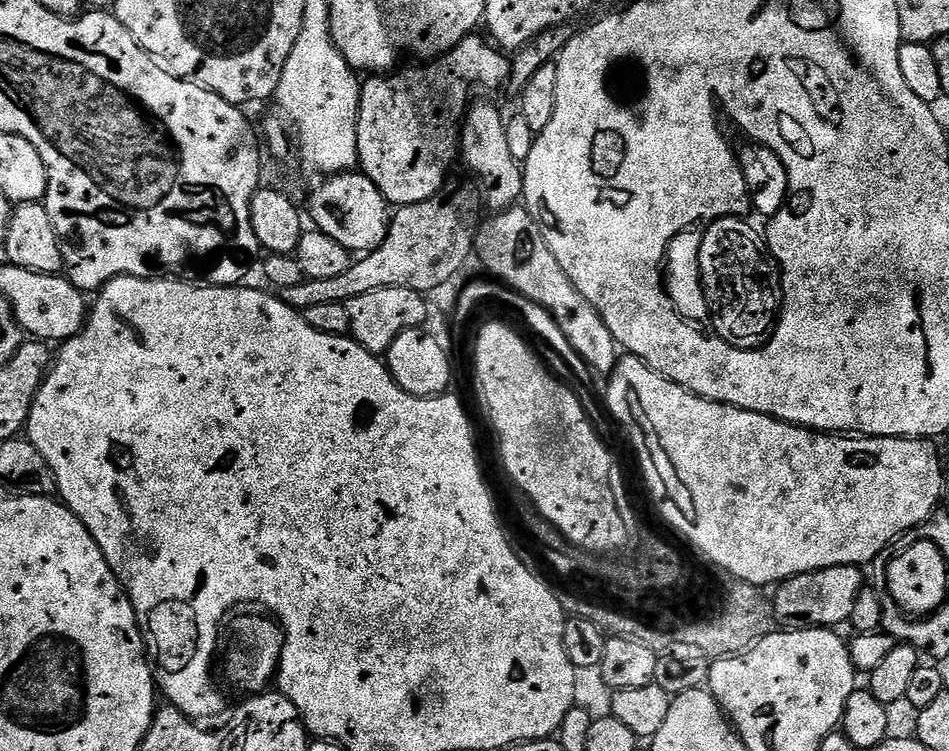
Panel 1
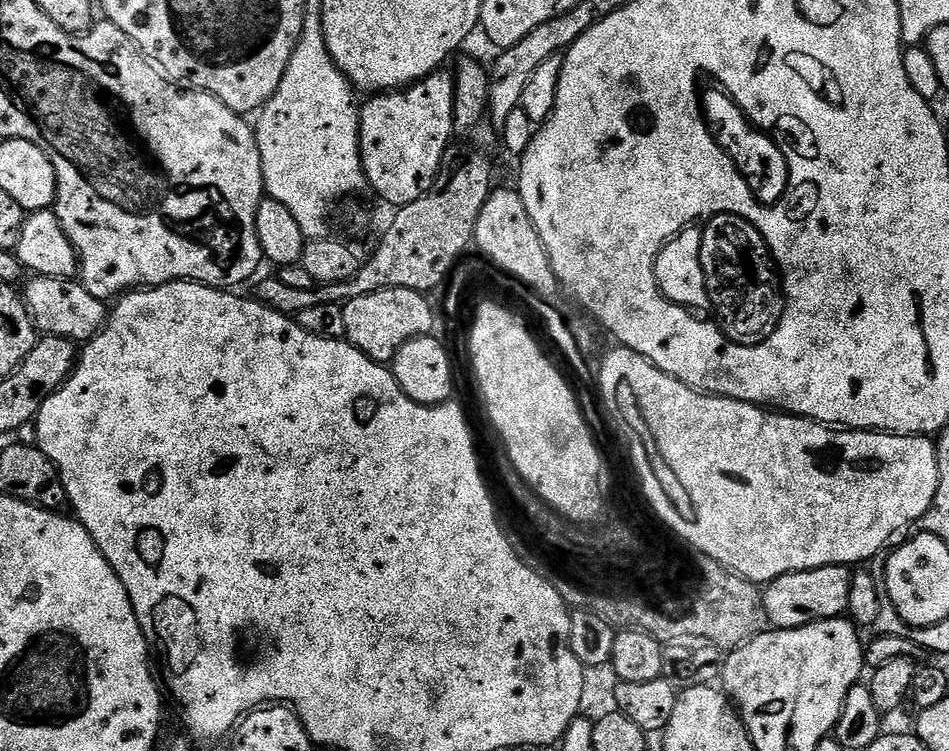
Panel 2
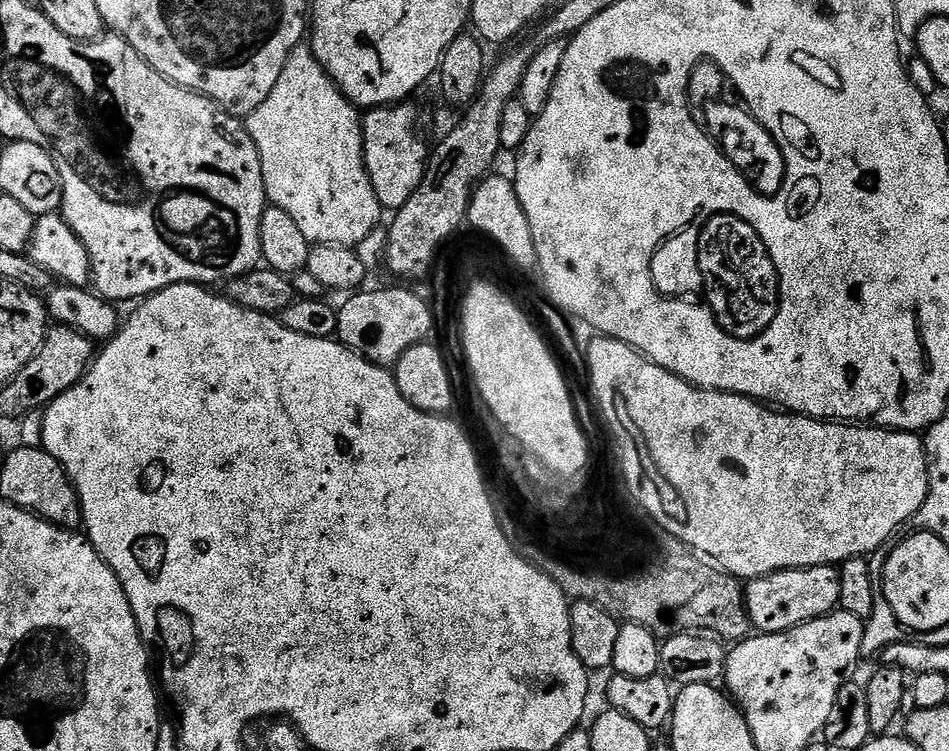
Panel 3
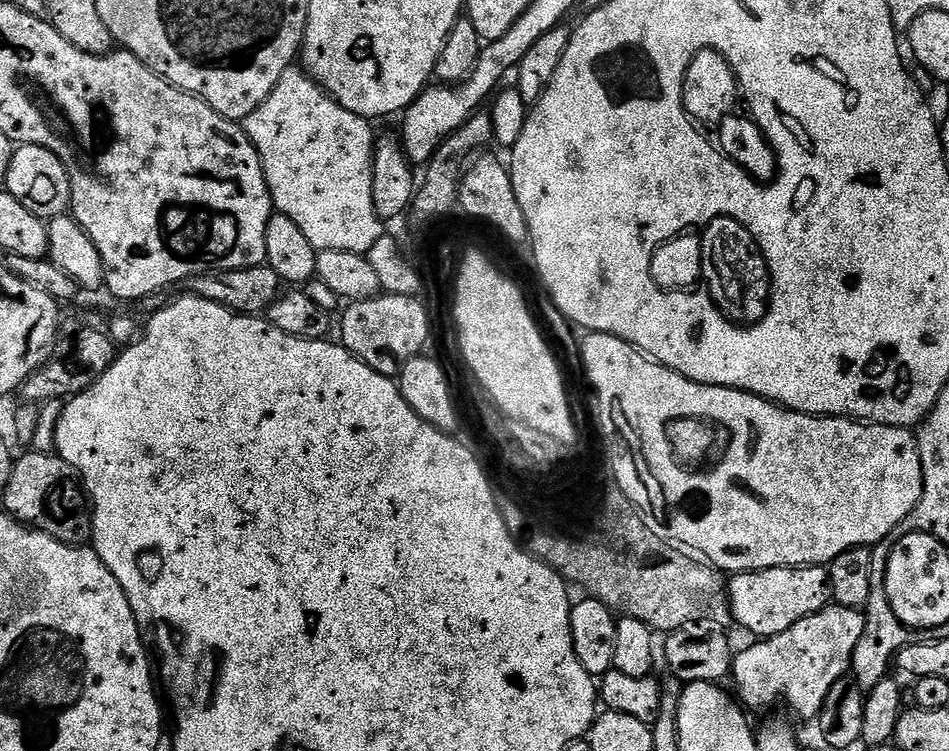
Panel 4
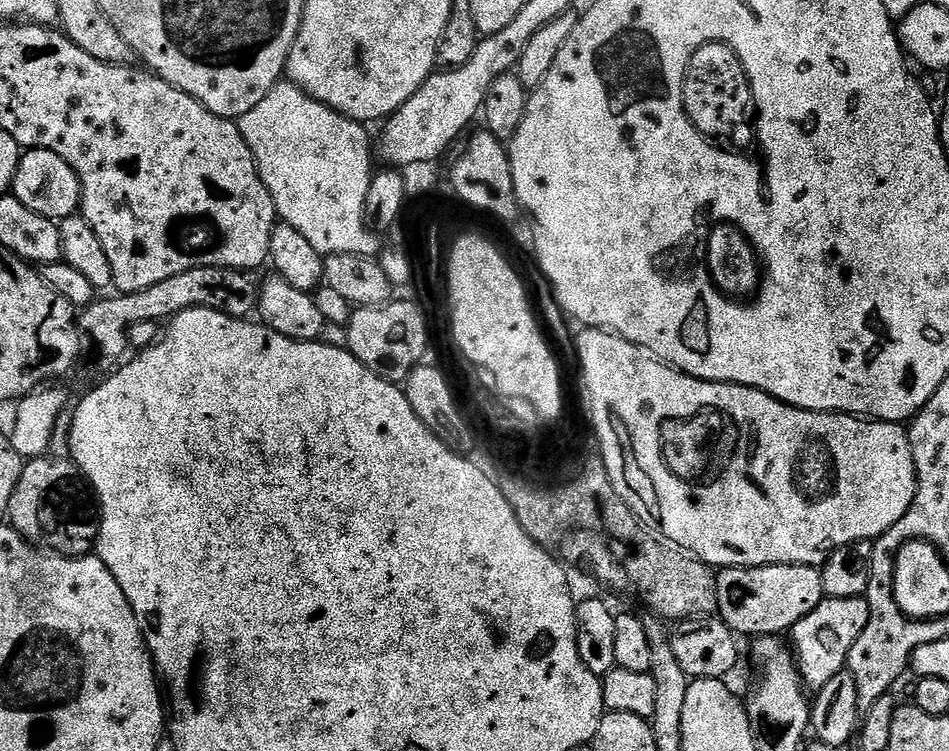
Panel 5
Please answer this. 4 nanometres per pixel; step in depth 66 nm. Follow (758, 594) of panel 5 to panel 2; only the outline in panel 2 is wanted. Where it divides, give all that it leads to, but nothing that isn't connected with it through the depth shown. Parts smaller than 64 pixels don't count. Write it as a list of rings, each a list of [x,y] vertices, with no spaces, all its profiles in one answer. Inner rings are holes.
[[[835,564],[805,572],[791,572],[772,580],[762,592],[762,611],[765,621],[773,629],[797,628],[819,620],[834,620],[848,611],[848,598],[852,572],[847,567]]]

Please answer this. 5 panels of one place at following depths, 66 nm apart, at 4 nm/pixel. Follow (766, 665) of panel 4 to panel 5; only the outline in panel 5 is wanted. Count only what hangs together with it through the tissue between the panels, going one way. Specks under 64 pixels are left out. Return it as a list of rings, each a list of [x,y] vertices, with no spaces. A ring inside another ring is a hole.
[[[829,596],[814,610],[810,610],[810,614],[806,614],[806,618],[802,618],[802,622],[794,625],[790,633],[790,644],[794,649],[794,659],[797,668],[800,669],[800,677],[809,689],[819,690],[822,686],[826,686],[826,682],[834,674],[845,671],[850,646],[854,646],[854,642],[858,642],[858,634],[862,634],[862,630],[866,630],[866,622],[870,622],[870,606],[864,596],[858,598],[834,598]]]

